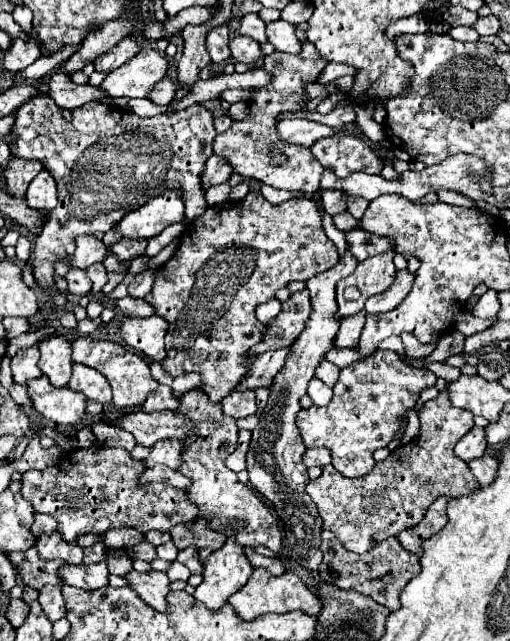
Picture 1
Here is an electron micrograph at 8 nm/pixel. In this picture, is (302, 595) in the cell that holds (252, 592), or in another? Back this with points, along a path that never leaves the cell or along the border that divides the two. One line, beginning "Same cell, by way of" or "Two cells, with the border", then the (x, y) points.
Same cell, by way of (288, 587)

